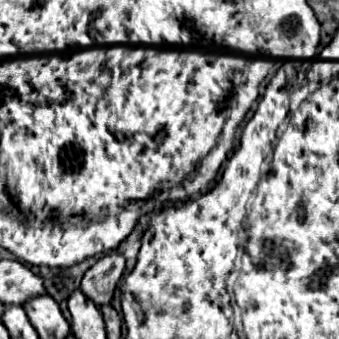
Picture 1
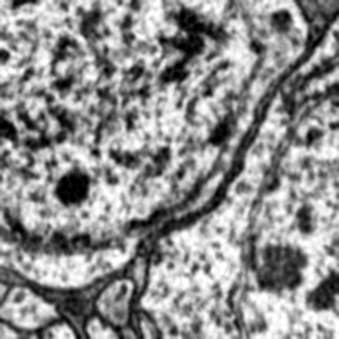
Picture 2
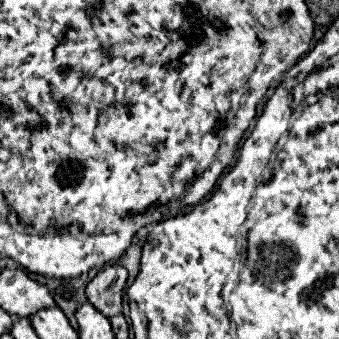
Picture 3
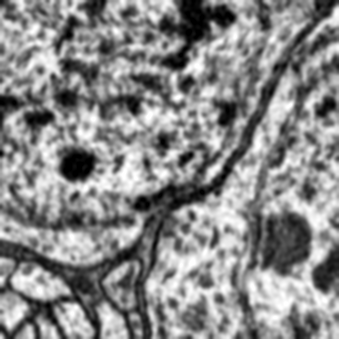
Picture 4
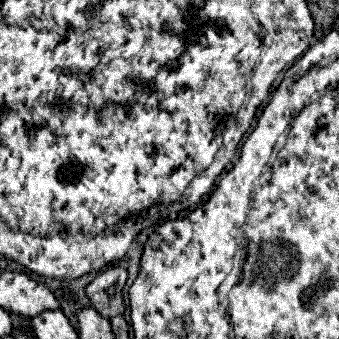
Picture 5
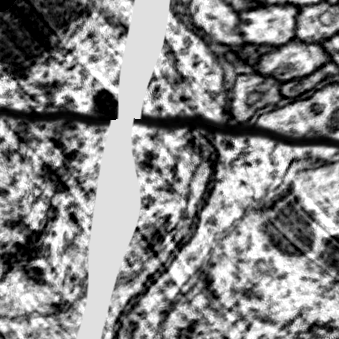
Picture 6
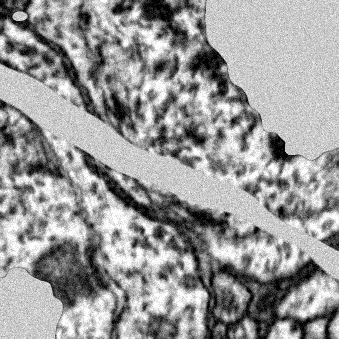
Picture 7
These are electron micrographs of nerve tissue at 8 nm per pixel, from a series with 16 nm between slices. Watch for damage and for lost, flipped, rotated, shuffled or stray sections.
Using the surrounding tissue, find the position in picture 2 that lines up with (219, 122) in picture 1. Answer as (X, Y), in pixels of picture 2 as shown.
(217, 150)

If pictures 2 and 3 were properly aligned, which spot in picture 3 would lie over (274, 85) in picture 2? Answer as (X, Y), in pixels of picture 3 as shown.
(275, 80)

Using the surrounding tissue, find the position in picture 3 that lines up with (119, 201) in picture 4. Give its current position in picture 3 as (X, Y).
(108, 212)

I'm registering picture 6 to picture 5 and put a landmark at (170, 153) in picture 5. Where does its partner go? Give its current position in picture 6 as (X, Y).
(159, 175)

